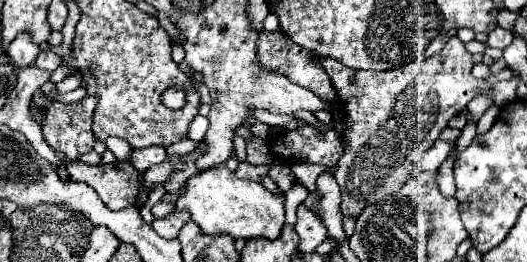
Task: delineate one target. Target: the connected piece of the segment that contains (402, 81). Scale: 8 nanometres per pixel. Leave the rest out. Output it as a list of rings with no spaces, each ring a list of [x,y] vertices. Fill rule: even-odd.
[[[458,36],[450,38],[448,44],[444,46],[444,50],[440,54],[436,54],[436,58],[428,58],[424,62],[410,62],[406,66],[386,70],[386,72],[354,70],[334,58],[322,58],[322,64],[338,92],[338,100],[340,100],[344,116],[352,122],[352,128],[344,134],[348,146],[334,170],[334,178],[342,192],[342,204],[340,204],[342,214],[348,214],[348,216],[358,216],[366,204],[372,204],[372,202],[380,200],[382,196],[388,196],[388,194],[394,194],[396,190],[400,190],[404,186],[404,182],[410,178],[412,170],[416,170],[420,156],[438,140],[440,130],[448,126],[448,120],[452,116],[460,114],[476,94],[486,90],[486,88],[482,88],[482,84],[486,84],[486,82],[476,80],[470,74],[470,70],[474,66],[472,54],[464,48],[464,44],[458,40]]]

